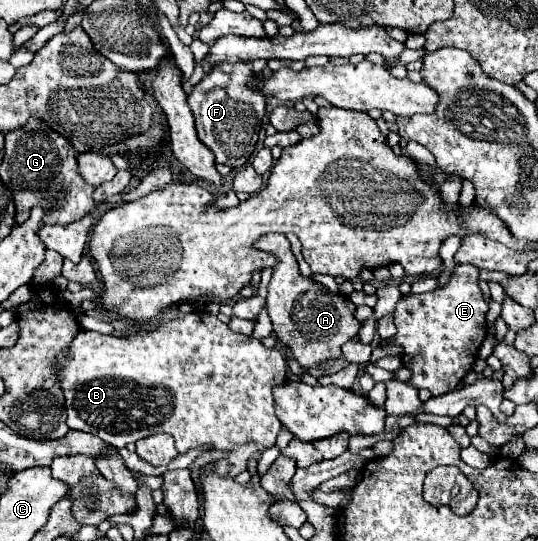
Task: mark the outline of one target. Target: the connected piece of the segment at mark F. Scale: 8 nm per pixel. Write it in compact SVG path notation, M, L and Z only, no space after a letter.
M219 63L187 99L199 141L215 153L217 163L229 165L231 169L239 169L249 161L265 117L265 99L263 95L255 95L255 91L247 91L247 79L255 79L251 63Z

